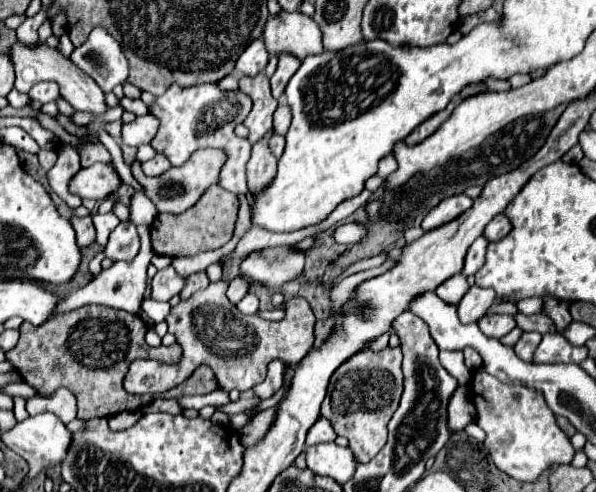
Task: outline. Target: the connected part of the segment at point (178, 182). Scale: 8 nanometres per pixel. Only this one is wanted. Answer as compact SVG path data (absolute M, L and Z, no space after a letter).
M202 148L202 150L196 150L182 166L172 166L162 176L150 178L150 176L142 174L136 164L132 164L132 170L134 170L134 178L140 182L140 186L146 192L146 196L156 204L158 212L180 214L180 212L188 210L190 206L194 206L198 202L198 198L204 194L204 190L210 184L218 182L218 172L220 172L220 168L222 168L224 162L226 162L226 154L222 150Z

